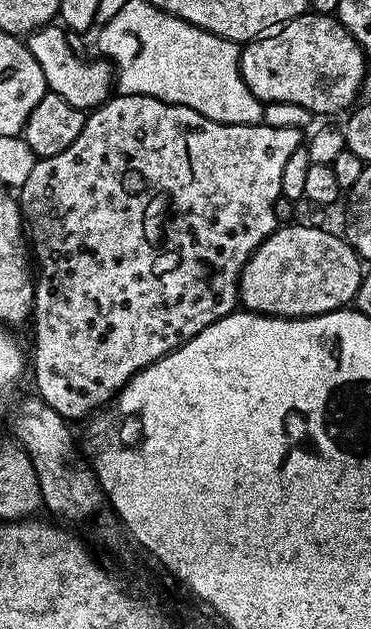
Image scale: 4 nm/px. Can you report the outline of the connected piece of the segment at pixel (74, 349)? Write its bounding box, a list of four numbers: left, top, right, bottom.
[17,95,305,422]

